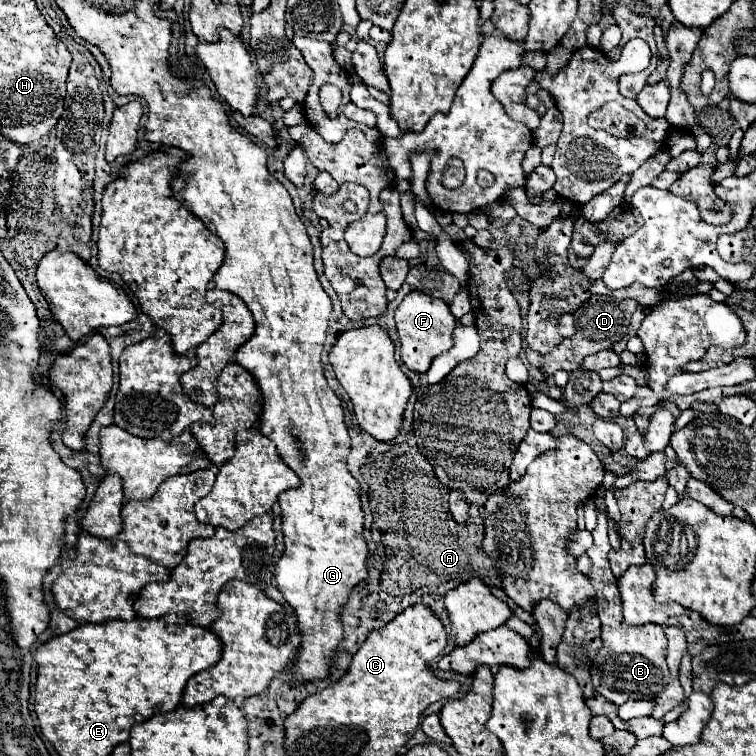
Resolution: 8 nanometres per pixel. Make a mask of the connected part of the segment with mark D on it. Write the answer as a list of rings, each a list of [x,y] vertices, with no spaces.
[[[592,295],[592,299],[588,299],[576,313],[574,313],[574,321],[576,321],[576,335],[572,339],[564,339],[558,347],[554,347],[548,355],[537,355],[536,351],[526,347],[526,357],[532,367],[554,375],[558,369],[564,371],[576,371],[584,357],[598,353],[602,349],[612,349],[612,345],[616,341],[620,341],[626,335],[626,329],[630,325],[630,317],[634,313],[634,309],[638,307],[636,301],[632,299],[616,299],[610,295]]]

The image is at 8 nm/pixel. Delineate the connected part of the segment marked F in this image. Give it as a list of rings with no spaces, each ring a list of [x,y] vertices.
[[[410,291],[396,309],[396,331],[400,335],[400,345],[402,345],[400,355],[404,365],[414,373],[426,373],[430,369],[432,359],[452,347],[454,327],[456,327],[456,319],[452,317],[448,305],[442,299],[434,299],[424,293]]]

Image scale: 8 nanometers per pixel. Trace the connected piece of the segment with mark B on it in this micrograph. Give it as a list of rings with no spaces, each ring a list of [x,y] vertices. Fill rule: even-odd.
[[[598,511],[598,527],[594,529],[594,545],[586,551],[592,559],[592,571],[588,577],[596,587],[596,611],[602,623],[602,649],[596,653],[592,663],[592,683],[594,689],[604,695],[608,701],[622,705],[628,699],[656,699],[660,691],[668,685],[668,667],[666,667],[666,635],[660,625],[638,625],[632,627],[622,619],[622,601],[620,591],[616,587],[616,577],[608,567],[608,551],[612,549],[608,543],[606,529],[606,513]]]

